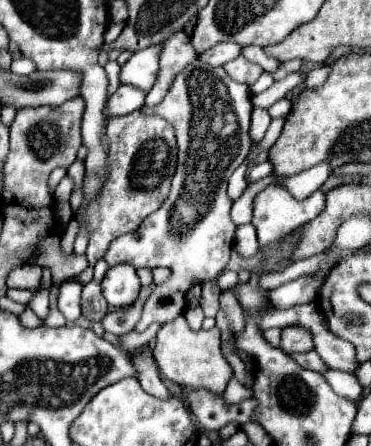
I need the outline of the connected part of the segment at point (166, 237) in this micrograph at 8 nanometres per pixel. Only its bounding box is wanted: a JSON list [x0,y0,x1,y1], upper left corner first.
[105,60,253,332]

